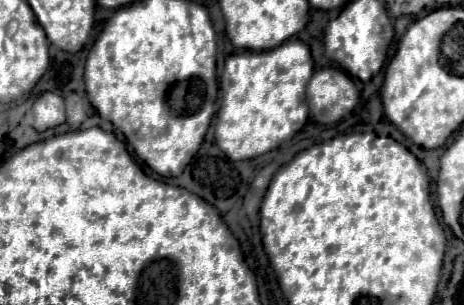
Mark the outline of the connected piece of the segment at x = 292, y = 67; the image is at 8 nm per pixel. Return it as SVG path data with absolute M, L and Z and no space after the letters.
M295 37L269 52L243 52L225 60L219 88L223 94L217 112L215 142L229 160L249 160L271 152L293 138L307 122L305 84L313 74L309 46Z

